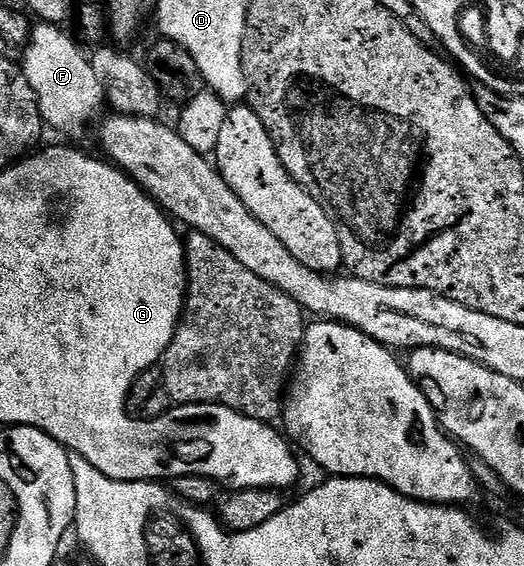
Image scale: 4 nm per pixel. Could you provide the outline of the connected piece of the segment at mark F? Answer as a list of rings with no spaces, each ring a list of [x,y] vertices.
[[[39,22],[31,30],[29,46],[21,56],[20,66],[28,85],[32,85],[32,93],[38,98],[43,124],[62,135],[82,135],[86,126],[103,114],[106,94],[100,85],[100,77],[96,77],[96,69],[92,69],[90,55],[81,51],[83,48],[71,32],[70,36],[62,30],[66,29]]]

